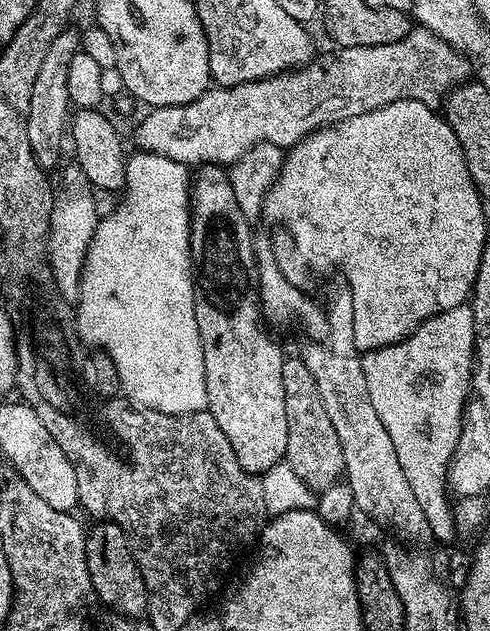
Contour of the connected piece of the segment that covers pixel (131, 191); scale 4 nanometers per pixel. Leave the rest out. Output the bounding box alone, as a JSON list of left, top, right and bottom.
[75,150,208,415]

